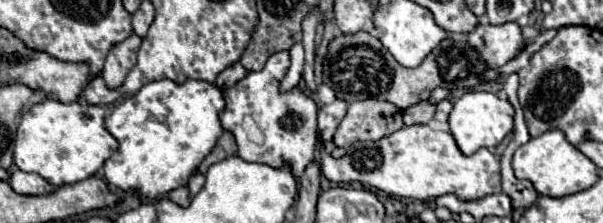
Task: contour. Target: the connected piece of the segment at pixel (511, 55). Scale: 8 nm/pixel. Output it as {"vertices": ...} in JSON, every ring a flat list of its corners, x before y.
{"vertices":[[505,23,497,27,479,25,469,33,469,43,479,51,481,59,485,59,489,67,503,67,523,51,525,37,519,23]]}

